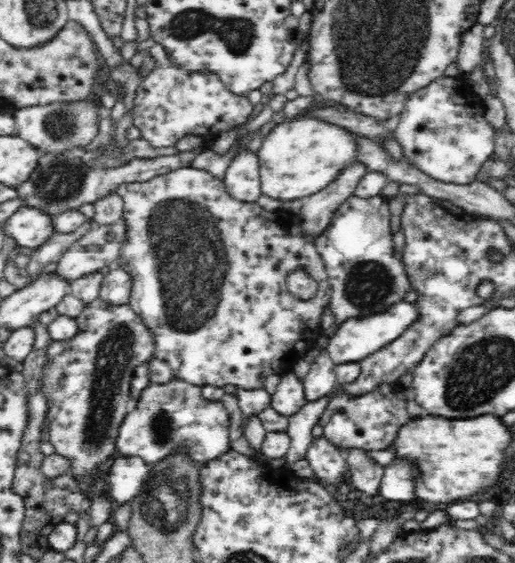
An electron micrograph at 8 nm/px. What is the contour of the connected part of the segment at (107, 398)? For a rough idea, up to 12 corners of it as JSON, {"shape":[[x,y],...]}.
{"shape":[[100,297],[48,347],[50,443],[87,478],[115,458],[155,338]]}

